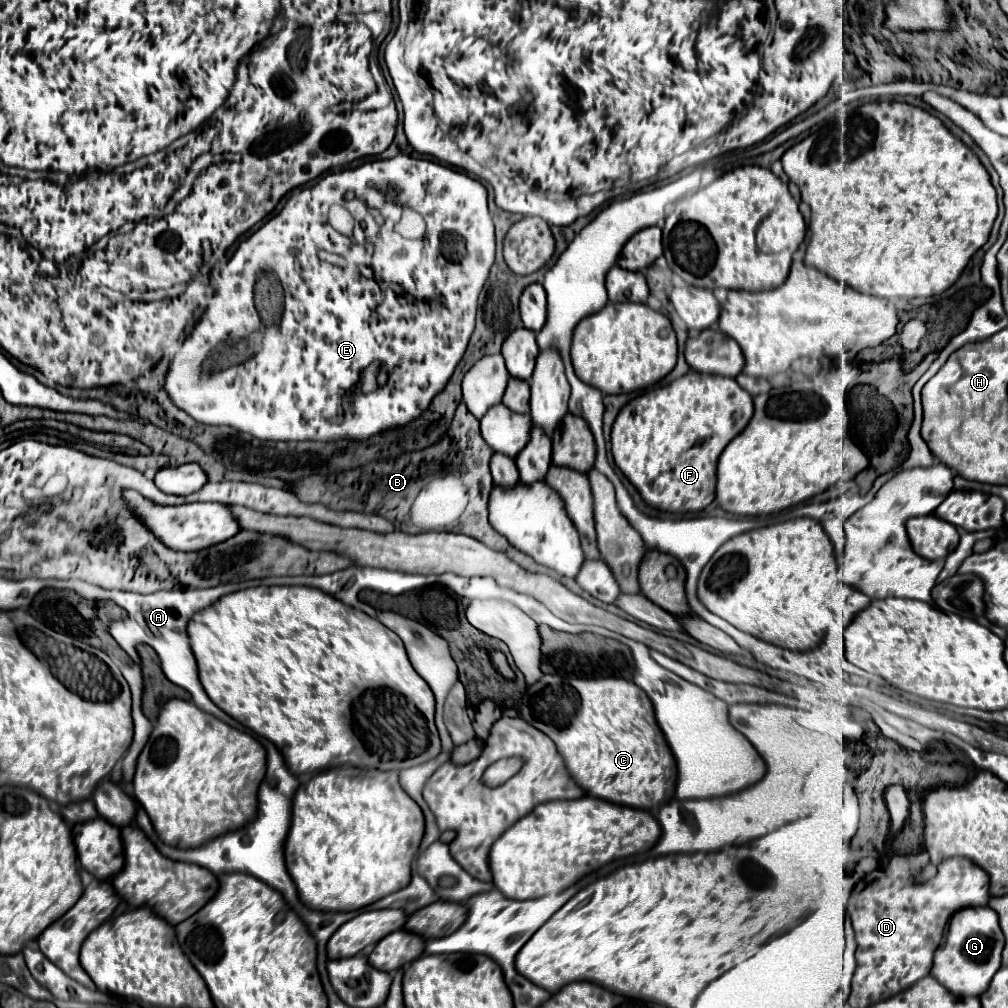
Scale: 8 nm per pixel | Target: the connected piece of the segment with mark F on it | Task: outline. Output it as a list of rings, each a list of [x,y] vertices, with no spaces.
[[[690,370],[664,388],[630,400],[612,426],[612,458],[646,504],[664,512],[700,512],[714,500],[716,464],[726,444],[750,422],[753,399],[734,378]]]

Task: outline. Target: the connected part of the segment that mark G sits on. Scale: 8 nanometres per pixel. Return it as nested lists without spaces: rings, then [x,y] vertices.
[[[988,906],[962,908],[948,924],[948,932],[934,952],[930,976],[936,978],[954,996],[980,996],[990,984],[994,972],[1000,970],[1000,954],[1004,948],[1004,934],[998,924],[998,914]]]

